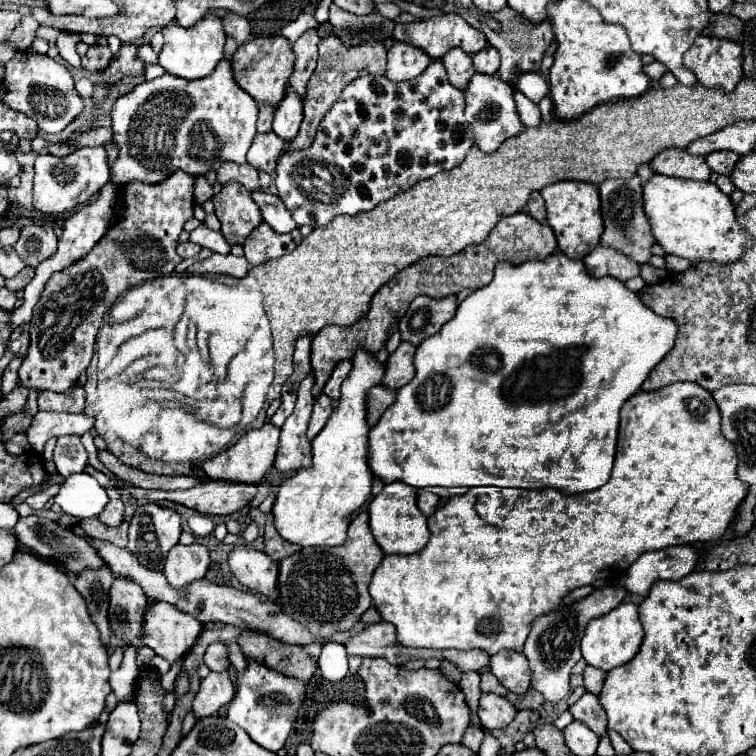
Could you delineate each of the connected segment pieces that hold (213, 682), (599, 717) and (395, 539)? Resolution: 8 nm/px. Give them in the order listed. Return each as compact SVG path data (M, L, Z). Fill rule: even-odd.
M228 671L210 673L200 683L200 691L192 703L192 711L200 719L208 717L214 711L218 711L222 705L230 703L232 697L234 697L234 683L232 683Z
M584 693L572 707L570 713L574 719L586 723L596 735L606 735L606 713L598 701L598 695L594 693Z
M402 481L386 483L384 489L370 501L368 505L370 529L386 555L412 555L420 553L428 539L428 517L418 509L418 489L410 489L410 485L402 485Z

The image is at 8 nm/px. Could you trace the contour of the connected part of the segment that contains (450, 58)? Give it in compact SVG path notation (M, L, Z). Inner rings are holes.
M450 49L450 53L442 57L442 63L446 67L450 83L458 89L466 89L468 79L476 73L472 57L468 53L462 53L462 49Z

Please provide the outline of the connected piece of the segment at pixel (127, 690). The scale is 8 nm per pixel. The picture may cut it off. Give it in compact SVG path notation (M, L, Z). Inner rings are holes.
M128 645L124 651L122 665L116 671L112 671L112 675L110 675L110 687L118 701L124 701L134 691L134 681L138 677L136 657L138 657L138 647Z

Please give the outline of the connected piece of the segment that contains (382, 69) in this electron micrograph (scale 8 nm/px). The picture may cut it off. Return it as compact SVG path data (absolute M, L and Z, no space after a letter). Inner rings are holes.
M328 35L320 41L320 57L318 67L312 73L308 85L306 85L306 97L304 97L304 121L298 131L298 137L290 143L290 149L304 149L312 143L314 133L330 105L340 97L342 89L360 75L384 75L386 73L386 47L382 41L362 41L362 45L346 47L346 43L336 35Z

